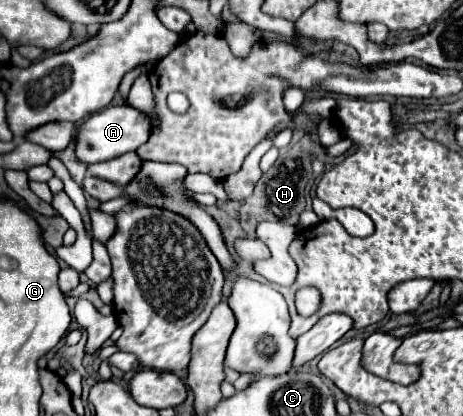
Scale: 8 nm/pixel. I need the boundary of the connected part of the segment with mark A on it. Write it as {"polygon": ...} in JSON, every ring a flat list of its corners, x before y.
{"polygon":[[131,105,105,107,81,123,81,135,77,135,77,143,75,143,75,155,79,161,87,165,109,161,123,153,135,151,139,145,143,145,149,139,149,133,151,133,149,119,139,109]]}

